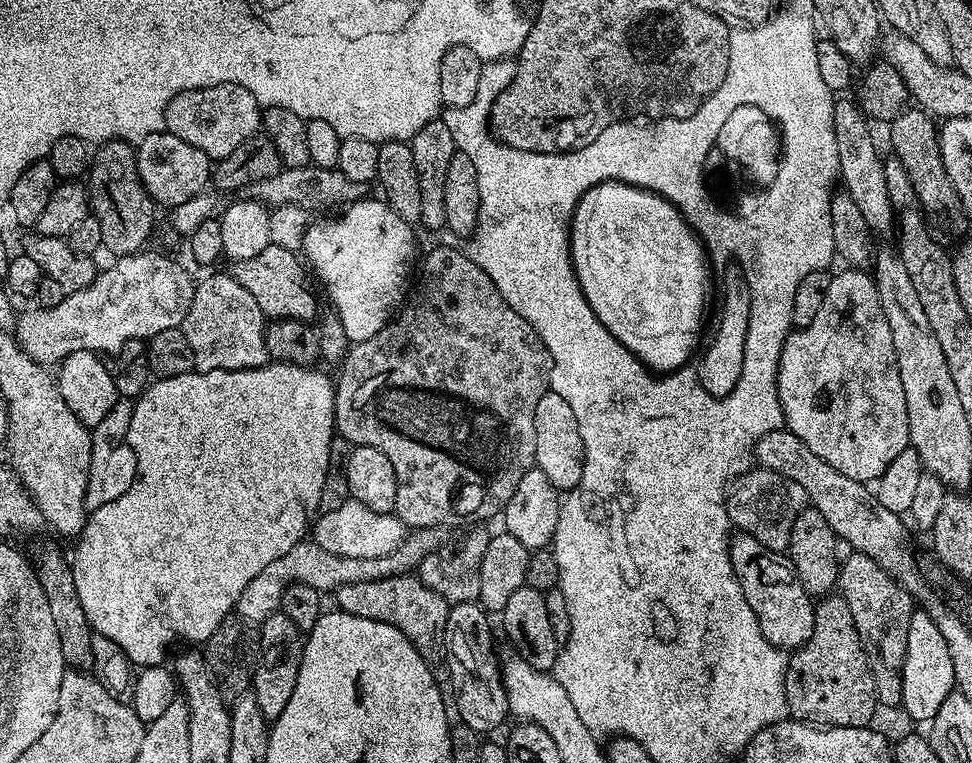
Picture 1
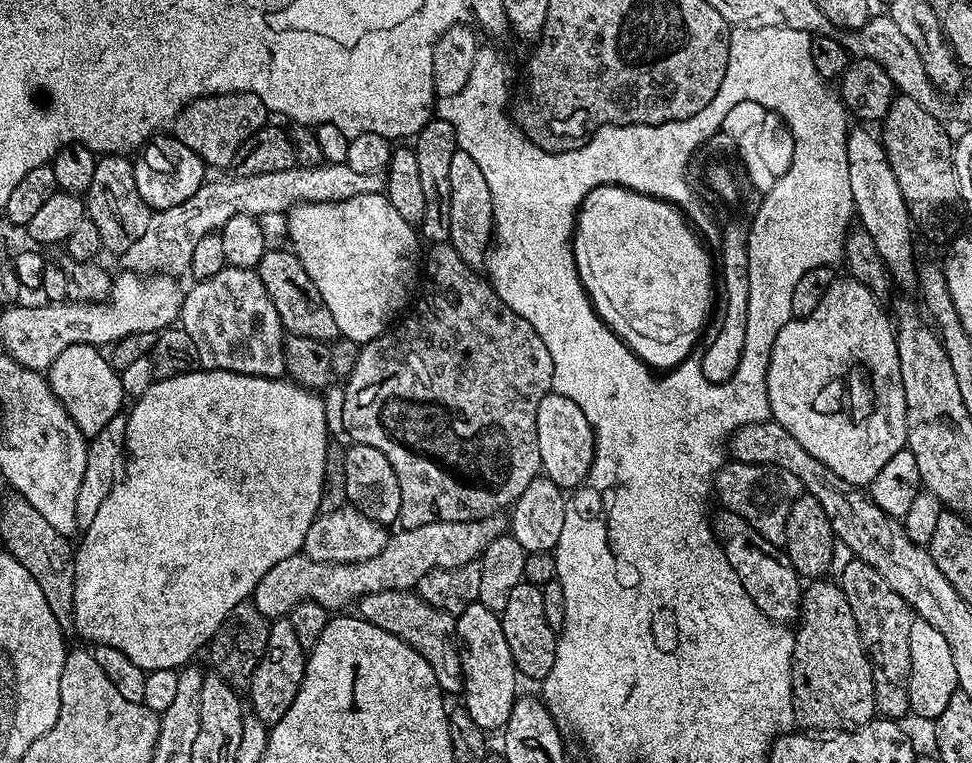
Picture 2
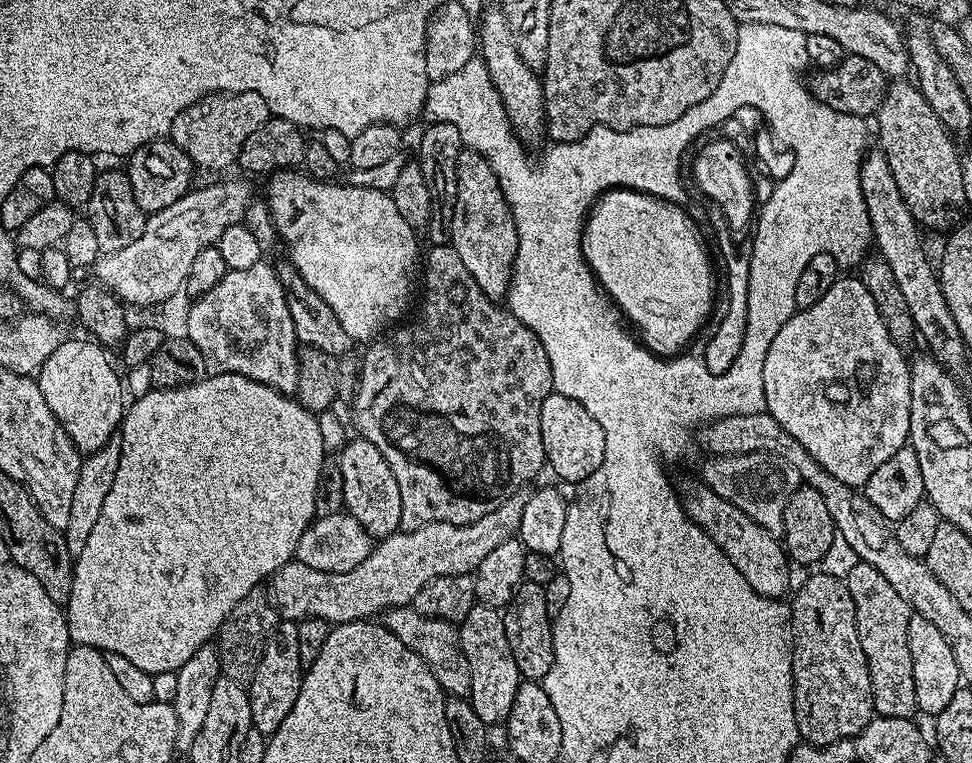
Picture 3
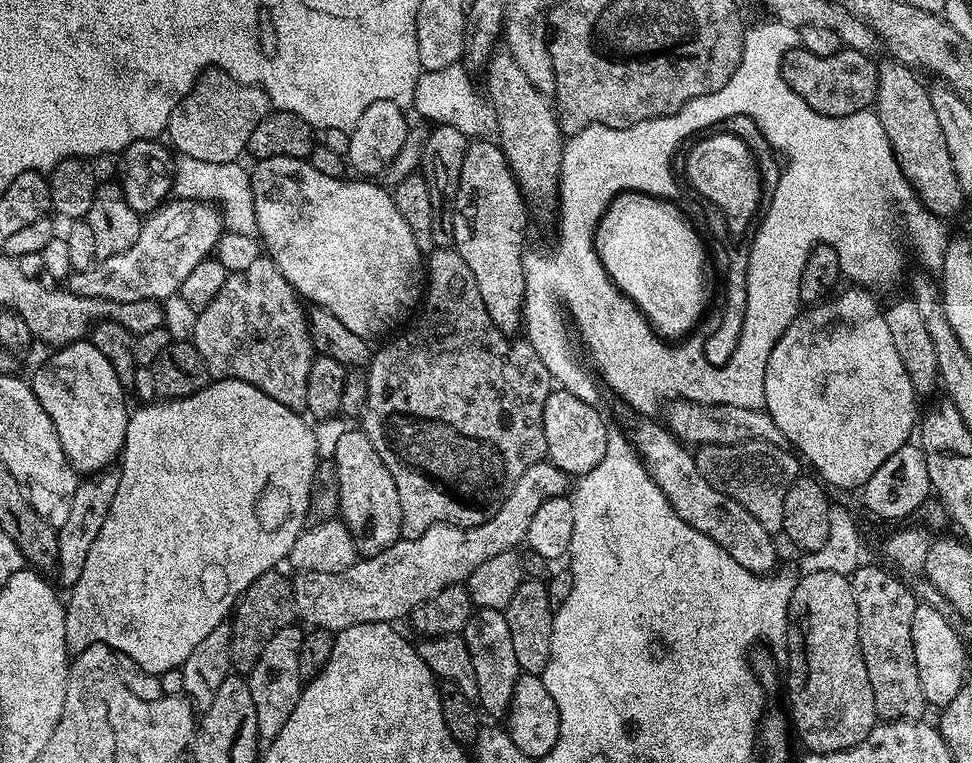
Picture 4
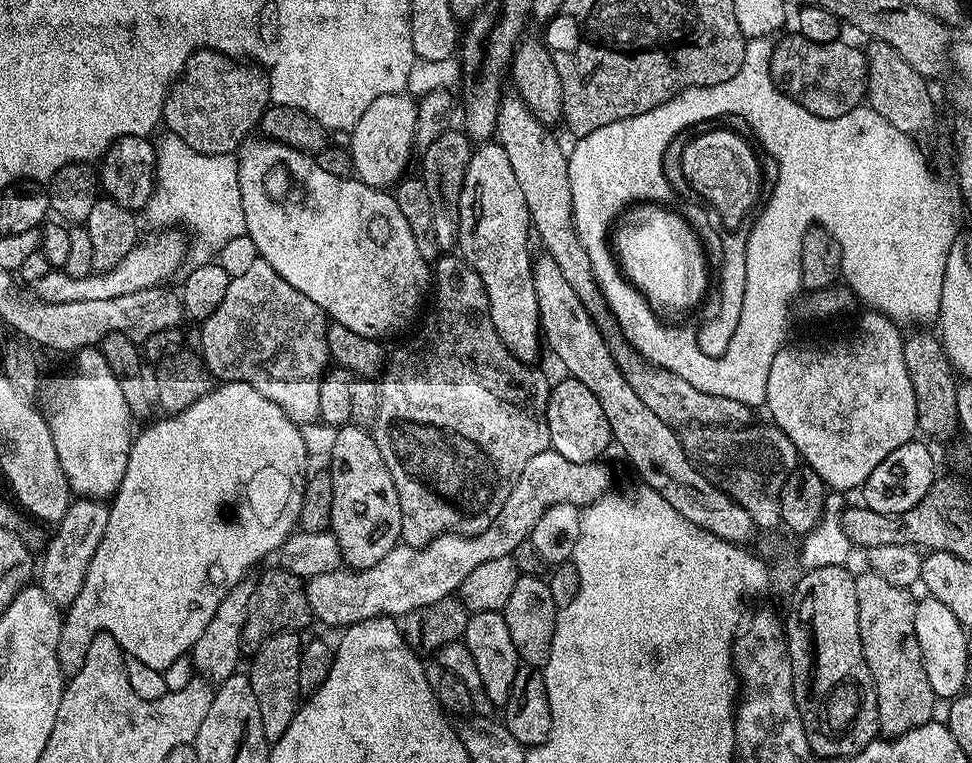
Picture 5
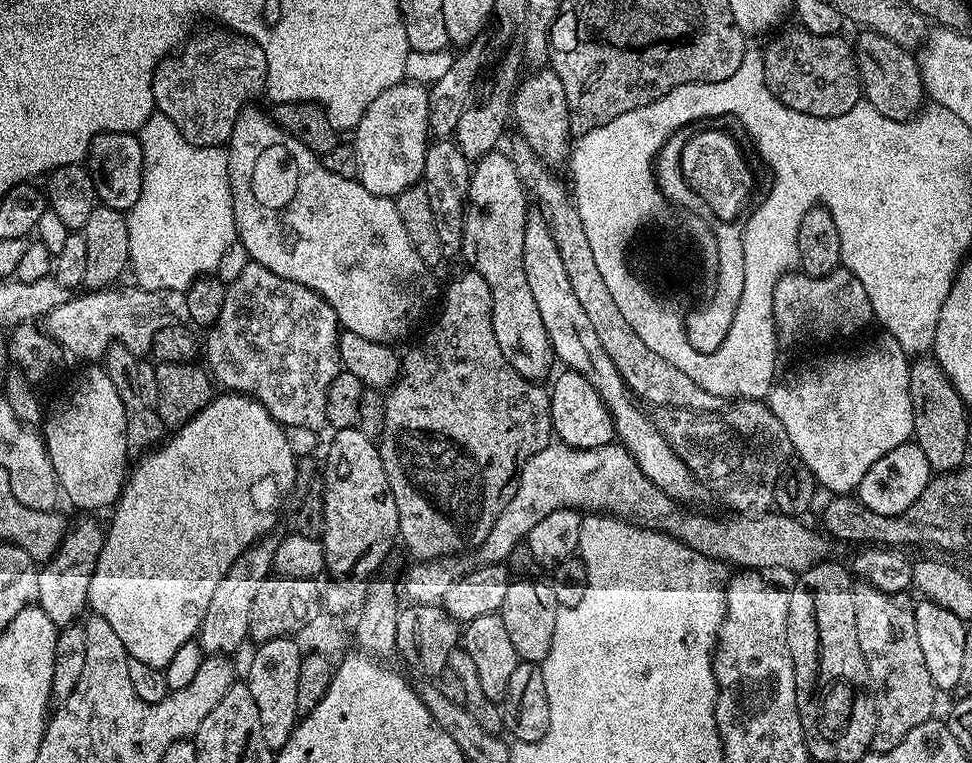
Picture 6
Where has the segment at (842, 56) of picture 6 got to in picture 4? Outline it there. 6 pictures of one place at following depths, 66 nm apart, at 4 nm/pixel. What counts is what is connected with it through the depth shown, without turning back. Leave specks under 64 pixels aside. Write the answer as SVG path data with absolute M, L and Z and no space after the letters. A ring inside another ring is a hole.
M797 46L790 48L785 54L784 61L780 63L780 73L786 86L790 86L790 90L794 90L794 94L798 94L798 98L802 98L806 106L810 106L810 110L823 116L849 116L871 109L875 105L878 64L872 59L869 53L853 48L841 47L839 52L819 56Z

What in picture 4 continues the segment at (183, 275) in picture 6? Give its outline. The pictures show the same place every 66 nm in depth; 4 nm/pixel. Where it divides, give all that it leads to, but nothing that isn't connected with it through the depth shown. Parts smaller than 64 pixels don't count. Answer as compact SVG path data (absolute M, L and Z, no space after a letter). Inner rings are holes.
M180 156L174 164L172 192L182 200L200 200L204 204L215 204L222 213L225 229L234 234L250 234L259 237L258 218L254 218L252 178L243 163L198 162L198 158Z

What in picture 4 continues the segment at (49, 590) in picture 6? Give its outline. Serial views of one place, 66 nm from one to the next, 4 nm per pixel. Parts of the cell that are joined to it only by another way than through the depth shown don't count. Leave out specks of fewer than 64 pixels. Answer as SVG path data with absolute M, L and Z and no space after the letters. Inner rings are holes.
M109 466L77 483L74 502L70 505L70 515L56 533L58 558L54 572L55 575L60 575L65 589L71 590L78 582L78 578L82 578L82 570L86 566L86 554L90 554L90 546L94 546L94 538L98 538L102 530L102 522L106 522L106 514L110 514L110 502L114 502L114 494L118 494L119 481L119 467Z

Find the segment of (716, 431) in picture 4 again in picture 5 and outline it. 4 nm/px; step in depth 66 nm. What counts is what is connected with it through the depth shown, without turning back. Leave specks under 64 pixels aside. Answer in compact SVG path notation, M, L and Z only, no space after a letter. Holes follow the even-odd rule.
M619 334L607 337L608 347L612 350L612 357L622 370L626 382L634 386L634 394L662 418L662 422L673 426L699 426L702 428L738 428L753 423L754 409L738 402L734 398L722 398L714 394L706 394L684 378L678 378L670 368L657 368L639 356L627 340Z

